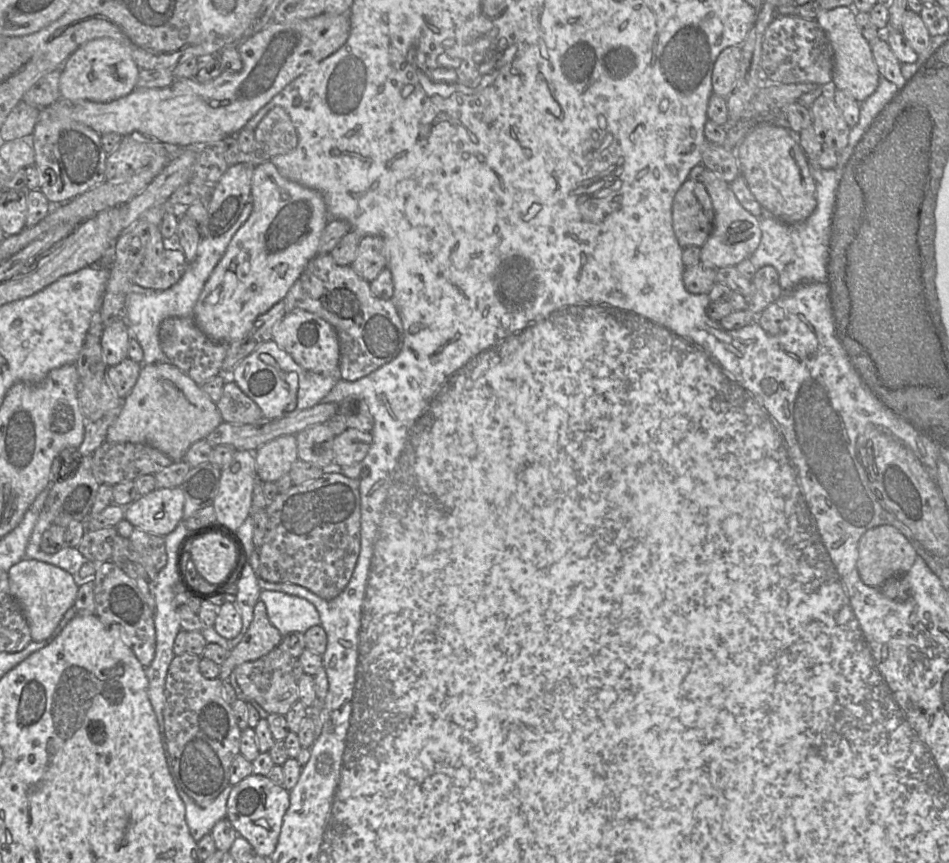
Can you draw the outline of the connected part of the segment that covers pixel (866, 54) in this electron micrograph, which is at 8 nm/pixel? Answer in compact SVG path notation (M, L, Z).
M837 7L819 14L816 21L825 32L833 51L831 88L843 91L861 103L876 90L880 74L869 42L859 31L855 16L852 7Z

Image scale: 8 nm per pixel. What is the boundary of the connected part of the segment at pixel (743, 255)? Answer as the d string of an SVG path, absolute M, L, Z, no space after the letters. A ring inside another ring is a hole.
M704 170L702 183L711 198L714 209L714 227L710 236L701 247L700 262L715 269L736 266L742 260L749 258L760 243L759 218L745 210L738 202L729 183L725 182L711 170Z

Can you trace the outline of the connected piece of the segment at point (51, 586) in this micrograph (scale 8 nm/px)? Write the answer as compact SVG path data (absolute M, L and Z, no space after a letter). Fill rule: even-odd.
M23 559L8 571L12 596L22 608L30 627L32 641L48 639L59 625L65 613L74 606L79 586L65 570L34 559Z

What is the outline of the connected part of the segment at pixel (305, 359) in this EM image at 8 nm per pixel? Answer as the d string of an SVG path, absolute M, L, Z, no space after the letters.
M300 309L287 313L275 326L272 339L303 369L321 375L338 375L338 335L334 327L318 315Z

